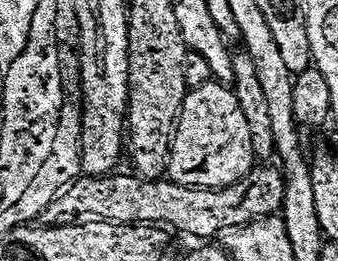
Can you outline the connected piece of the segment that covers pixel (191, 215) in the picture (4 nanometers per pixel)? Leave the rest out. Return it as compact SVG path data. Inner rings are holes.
M256 165L246 172L236 183L225 187L187 187L160 177L155 181L142 179L135 174L120 175L109 173L93 177L77 177L65 186L56 198L50 201L44 212L38 216L39 222L46 227L57 227L67 223L89 223L90 221L106 221L107 223L131 223L133 225L167 225L173 232L185 231L188 235L200 239L196 241L212 241L215 235L231 233L247 223L255 223L265 217L277 214L284 196L284 176L276 165Z

